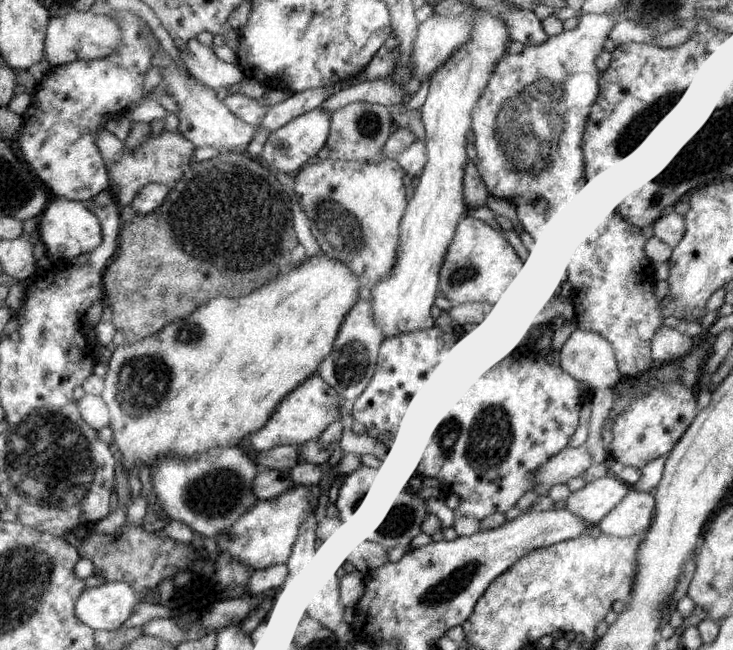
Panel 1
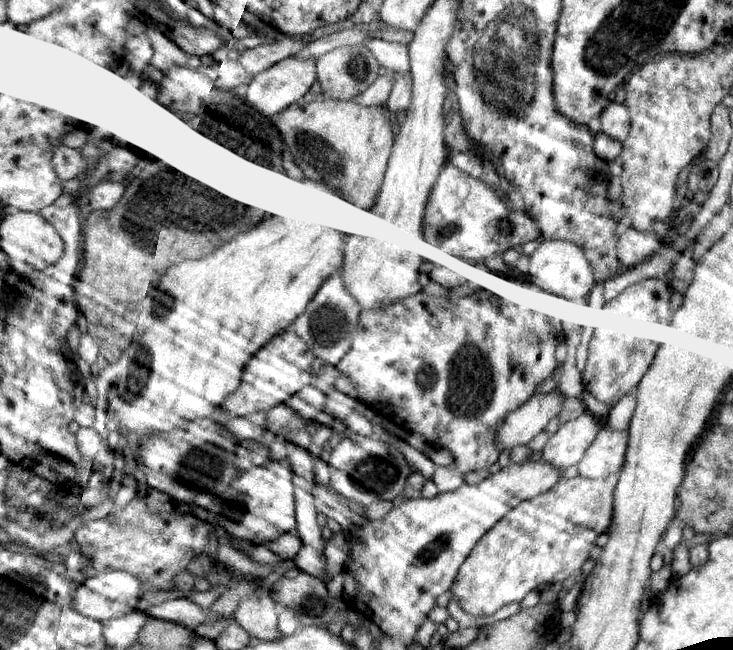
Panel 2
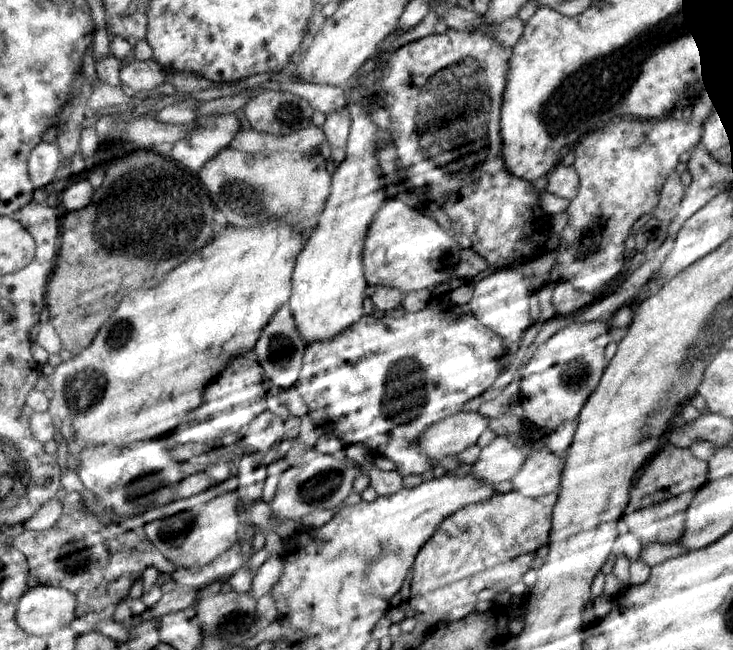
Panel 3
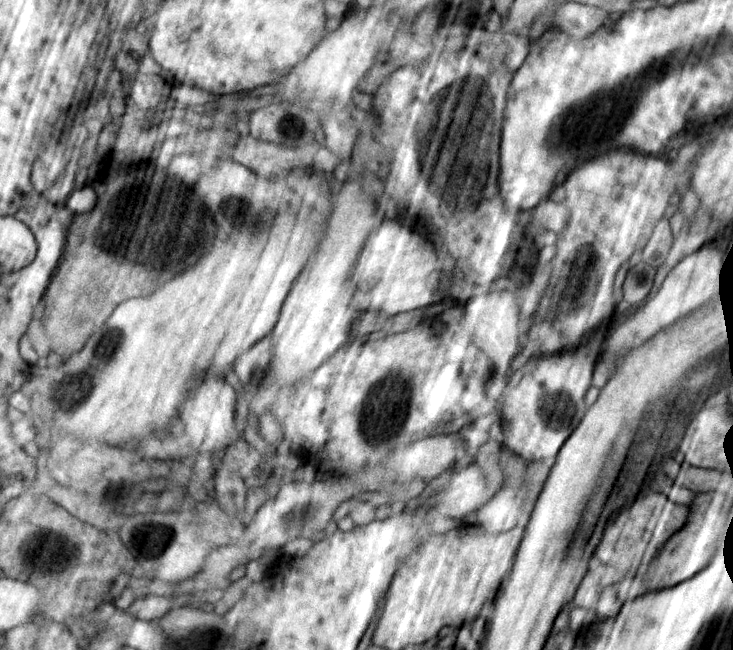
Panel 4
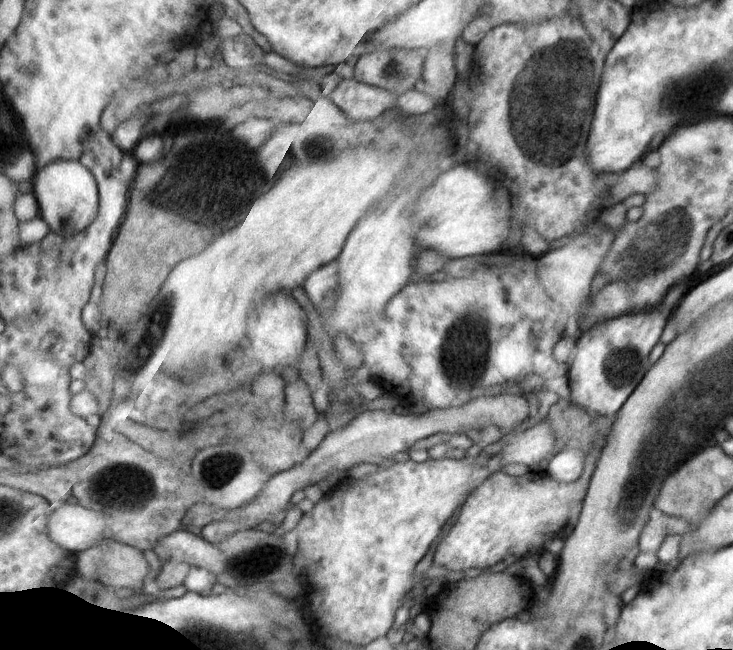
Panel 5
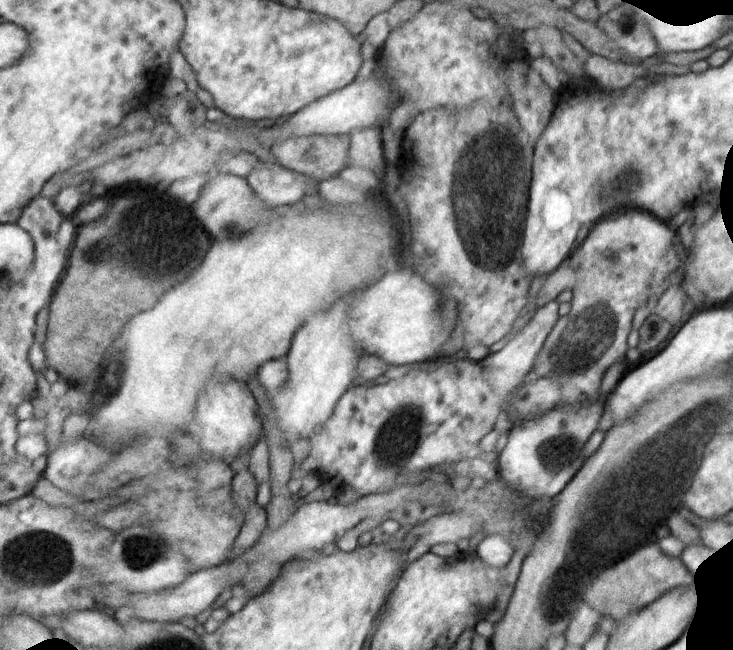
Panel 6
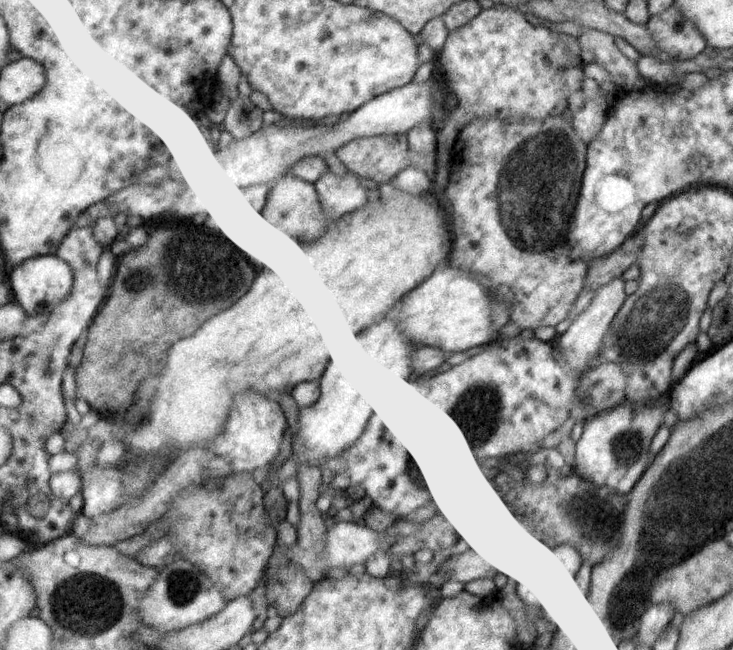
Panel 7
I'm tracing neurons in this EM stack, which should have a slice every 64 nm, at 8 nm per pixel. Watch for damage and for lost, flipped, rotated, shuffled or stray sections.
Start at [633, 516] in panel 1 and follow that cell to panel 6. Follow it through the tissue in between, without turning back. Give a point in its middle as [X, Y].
[495, 549]

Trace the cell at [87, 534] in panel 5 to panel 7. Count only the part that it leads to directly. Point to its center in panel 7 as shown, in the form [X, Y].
[27, 645]

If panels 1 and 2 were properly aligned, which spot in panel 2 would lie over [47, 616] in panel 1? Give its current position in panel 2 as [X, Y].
[44, 640]

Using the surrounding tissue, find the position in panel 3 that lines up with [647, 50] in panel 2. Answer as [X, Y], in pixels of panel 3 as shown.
[604, 115]

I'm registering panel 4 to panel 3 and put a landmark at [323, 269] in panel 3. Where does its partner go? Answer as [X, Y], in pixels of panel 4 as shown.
[316, 293]

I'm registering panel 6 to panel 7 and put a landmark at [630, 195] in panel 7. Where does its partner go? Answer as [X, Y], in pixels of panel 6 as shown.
[568, 213]

